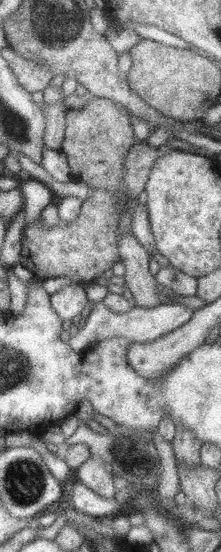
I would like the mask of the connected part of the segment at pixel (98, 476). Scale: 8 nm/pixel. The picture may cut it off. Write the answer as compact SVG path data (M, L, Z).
M93 455L75 471L75 477L99 495L113 498L117 491L115 475L101 459Z

